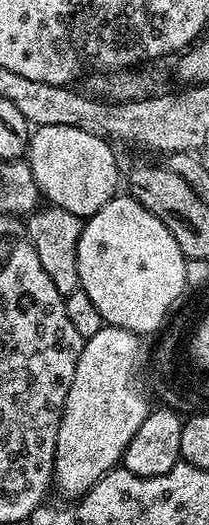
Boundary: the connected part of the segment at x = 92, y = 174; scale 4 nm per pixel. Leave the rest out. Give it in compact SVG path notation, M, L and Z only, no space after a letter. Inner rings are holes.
M76 126L35 127L30 134L28 163L39 193L55 208L72 210L83 218L96 215L119 191L118 160L110 148L111 141L76 130Z

